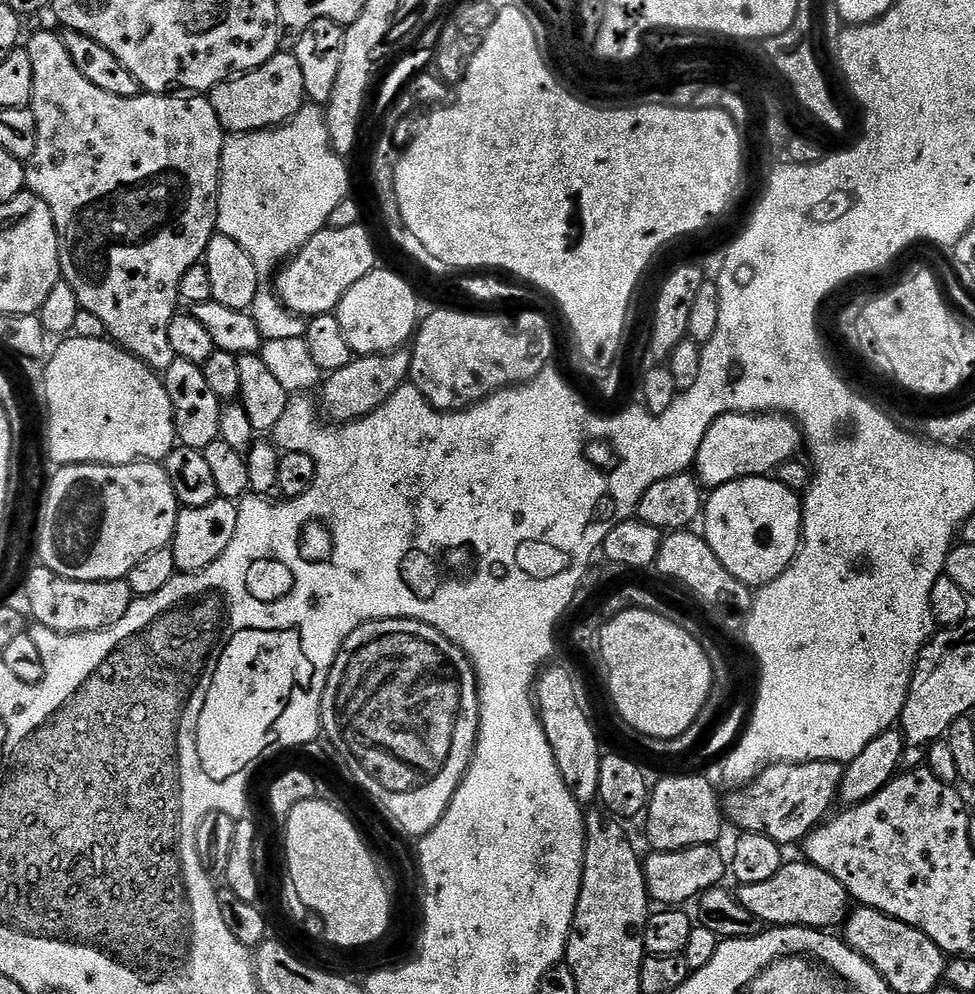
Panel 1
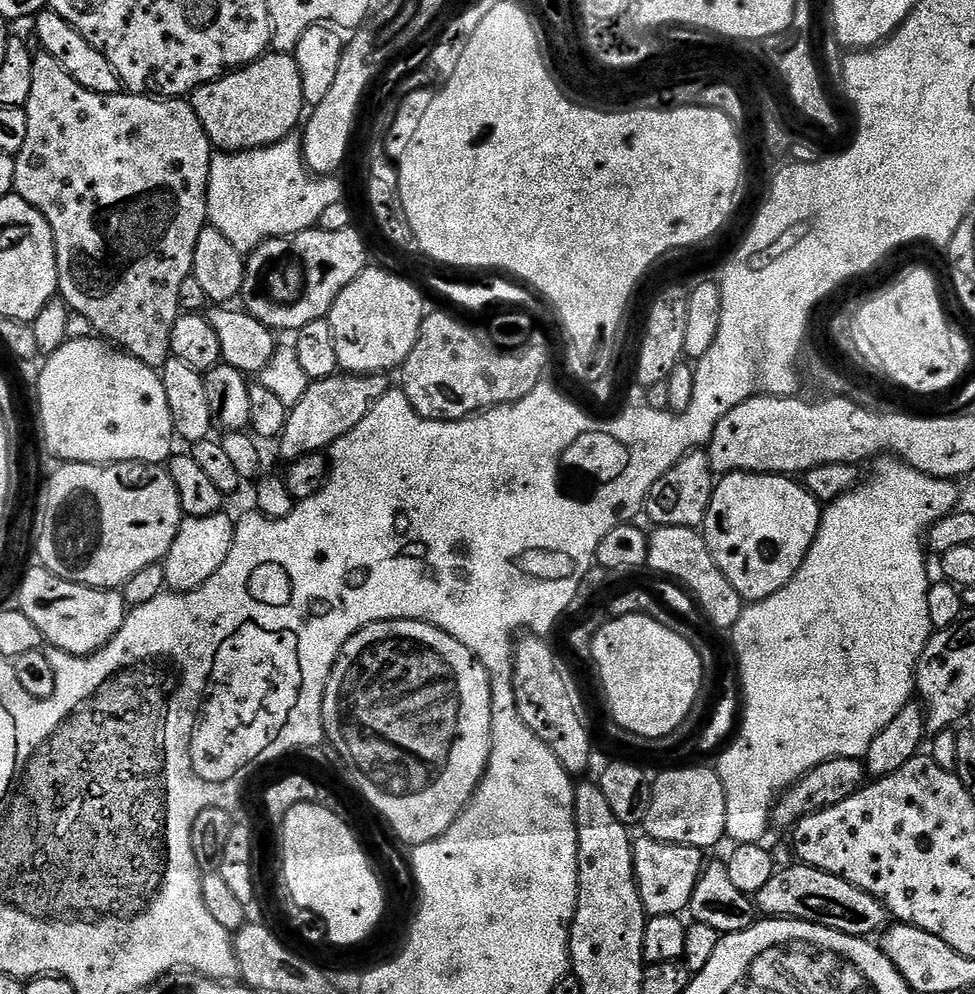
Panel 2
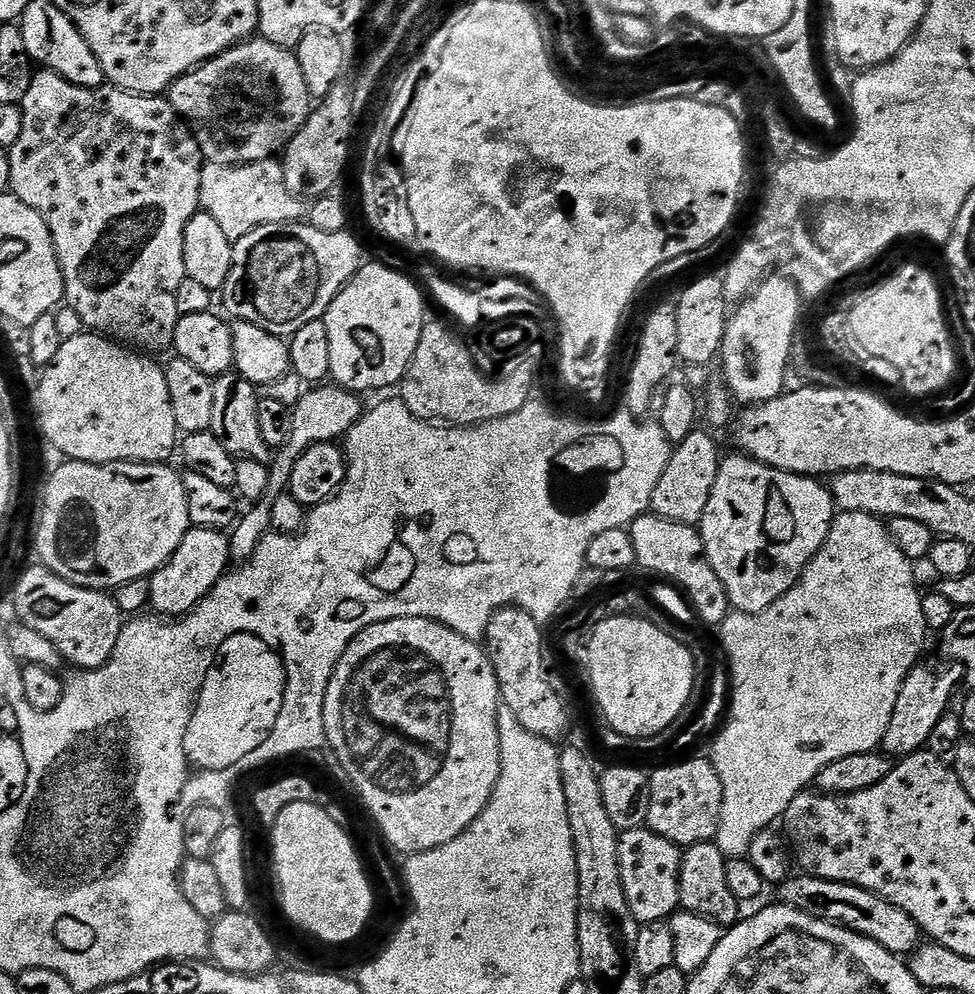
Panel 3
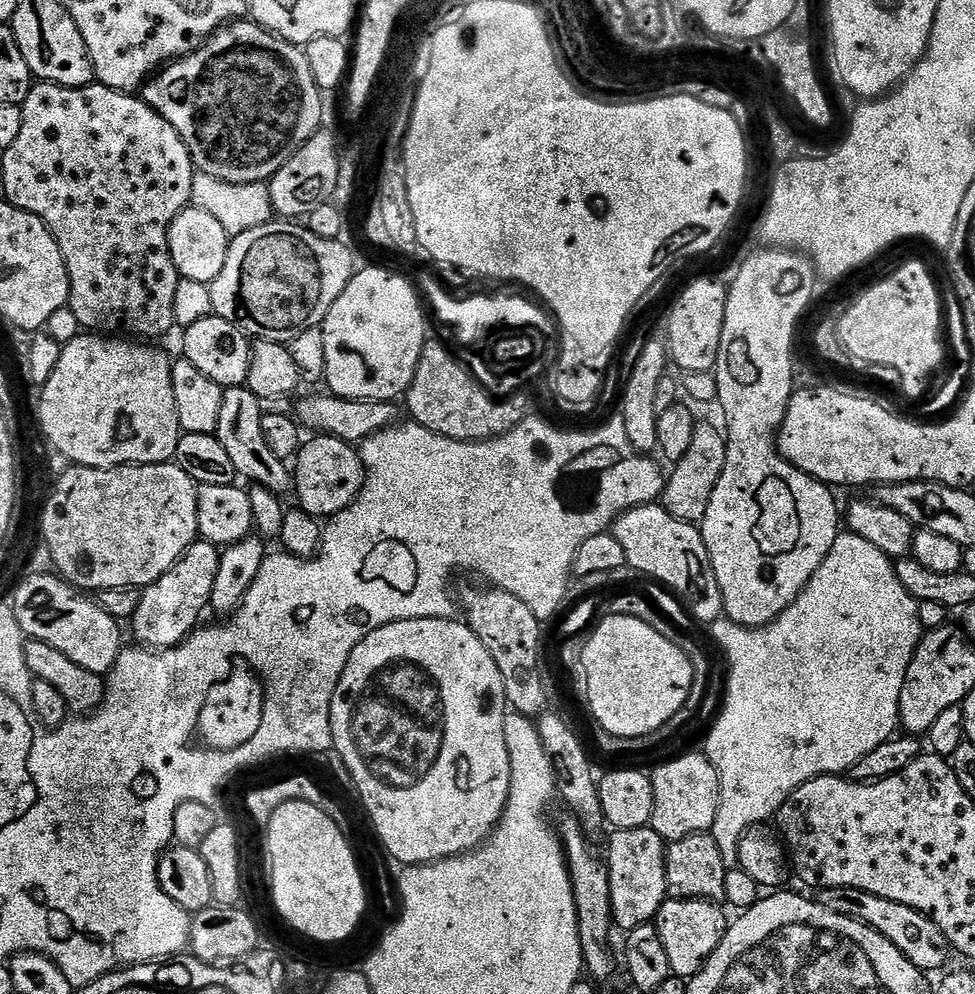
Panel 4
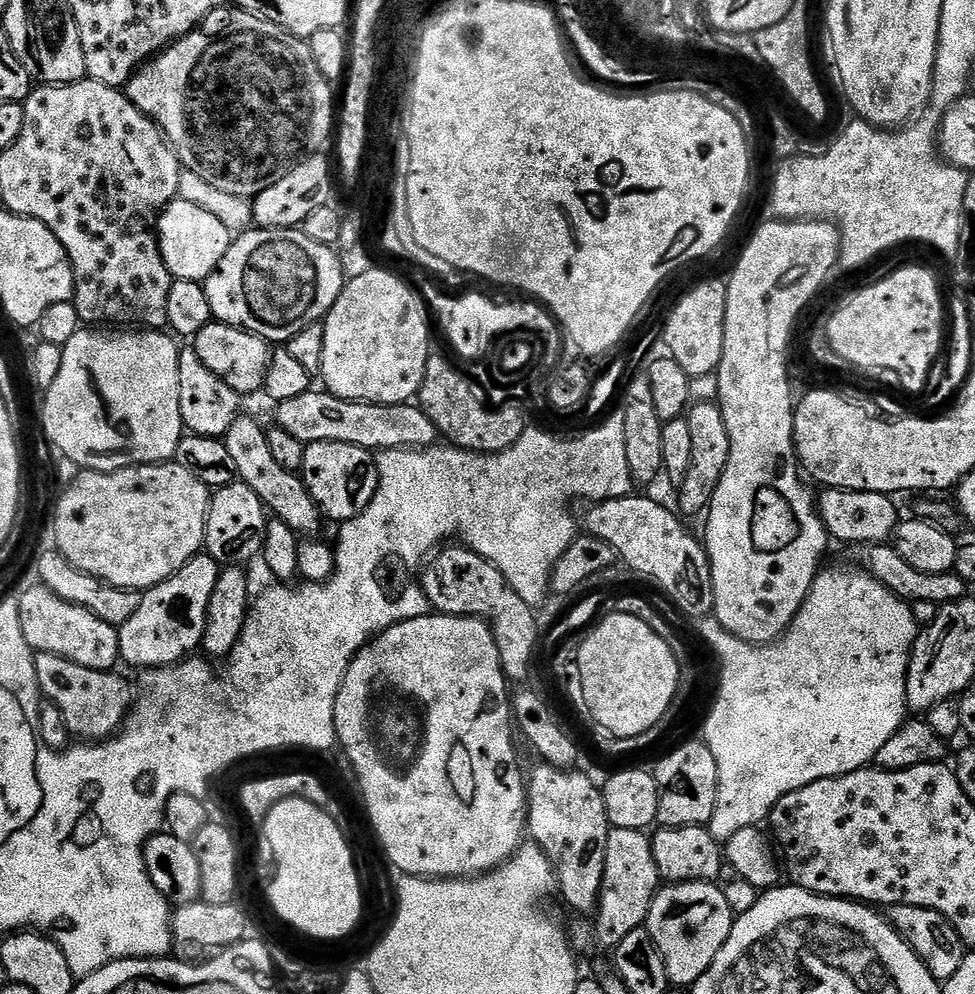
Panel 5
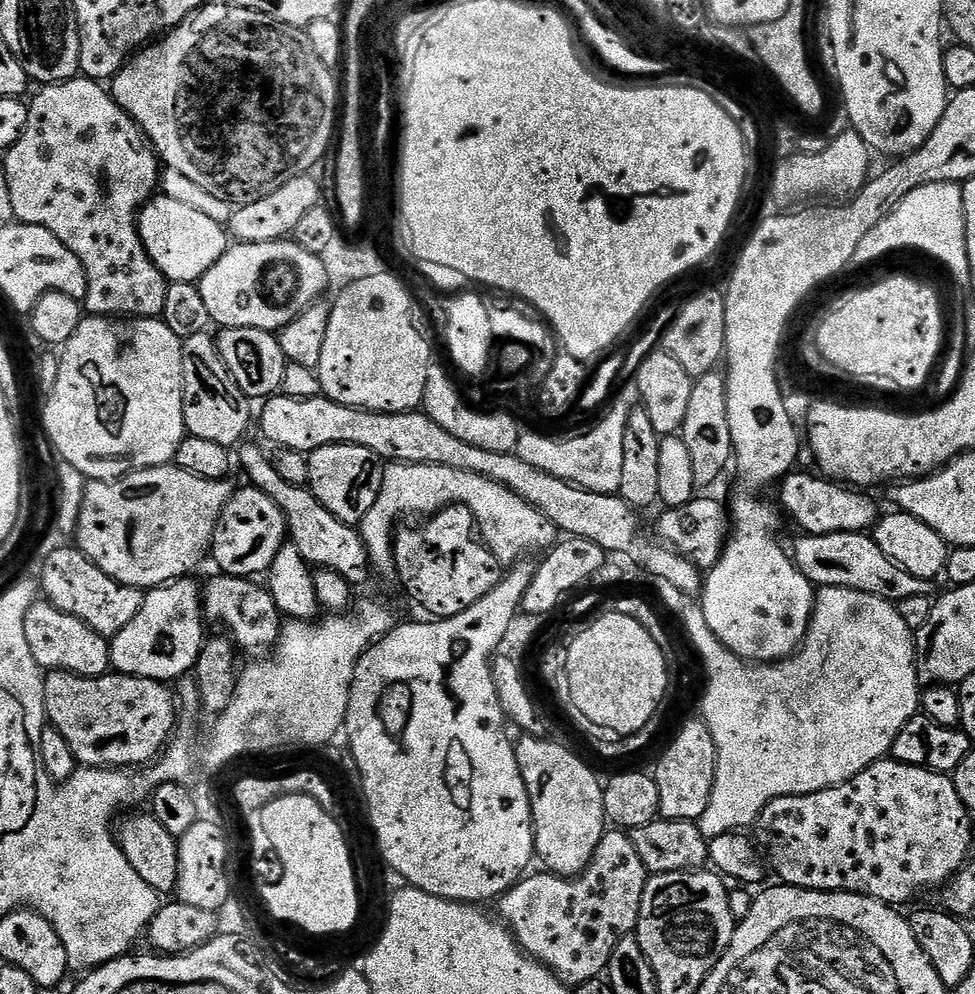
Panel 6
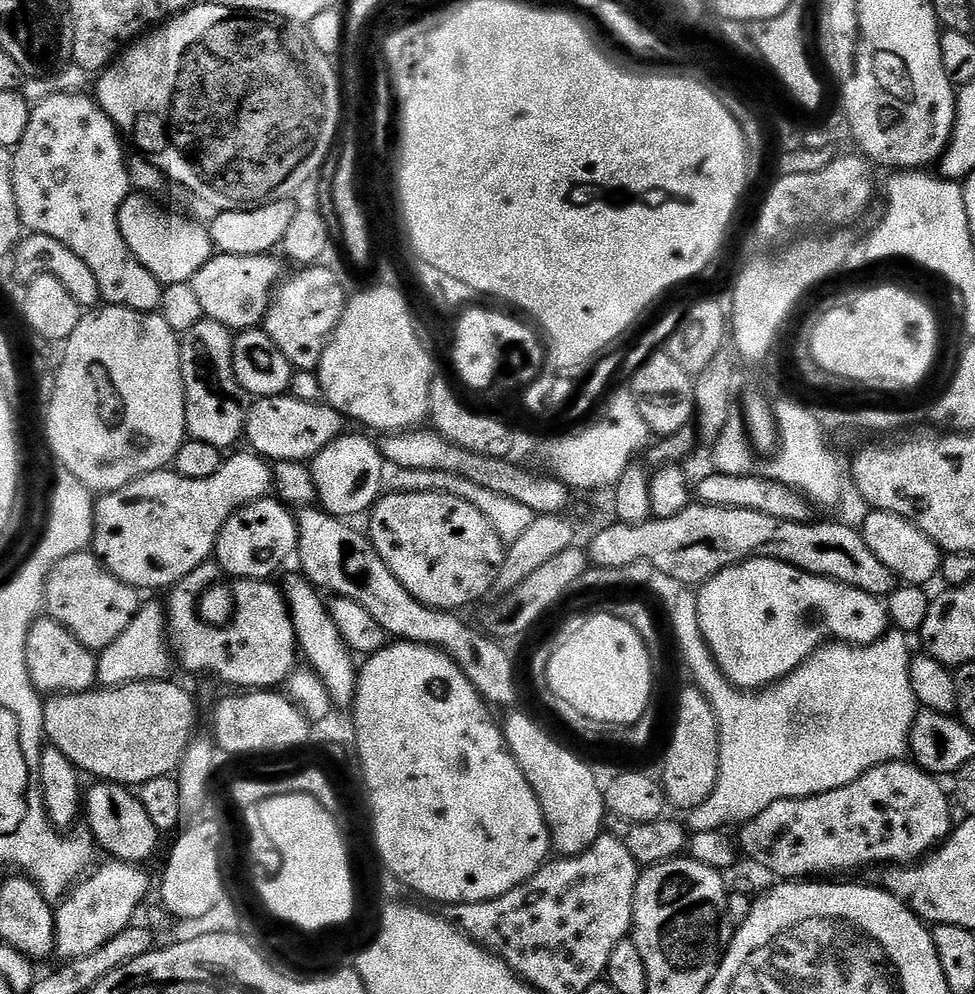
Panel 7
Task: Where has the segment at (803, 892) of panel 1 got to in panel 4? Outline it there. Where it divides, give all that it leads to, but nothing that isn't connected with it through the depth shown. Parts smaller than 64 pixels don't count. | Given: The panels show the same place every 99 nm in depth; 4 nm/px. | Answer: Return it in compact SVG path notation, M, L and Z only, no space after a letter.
M821 888L818 899L822 906L830 906L830 910L846 914L846 918L866 922L866 926L878 930L882 938L890 938L890 942L894 942L894 946L898 946L898 950L902 950L902 954L910 958L910 962L914 962L914 966L918 966L921 972L933 974L939 968L949 967L948 955L953 955L953 946L931 916L910 906L902 906L902 902L890 902L890 898L878 898L874 894L866 894L853 888Z

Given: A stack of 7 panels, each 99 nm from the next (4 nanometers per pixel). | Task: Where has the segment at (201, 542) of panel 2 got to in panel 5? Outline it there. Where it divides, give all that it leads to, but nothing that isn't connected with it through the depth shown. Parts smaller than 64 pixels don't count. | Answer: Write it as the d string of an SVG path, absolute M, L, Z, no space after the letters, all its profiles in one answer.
M197 554L170 578L158 582L141 595L138 610L130 622L118 629L120 634L120 659L135 670L168 668L193 655L204 643L206 610L214 582L218 582L221 565L213 556Z

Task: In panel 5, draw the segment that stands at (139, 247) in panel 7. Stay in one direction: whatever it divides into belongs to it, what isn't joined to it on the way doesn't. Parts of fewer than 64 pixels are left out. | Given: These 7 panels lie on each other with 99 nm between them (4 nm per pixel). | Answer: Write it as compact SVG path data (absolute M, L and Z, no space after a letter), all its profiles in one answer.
M179 198L167 204L161 212L155 233L160 238L160 253L169 274L177 280L201 282L208 279L218 262L222 262L234 239L234 233L222 226L219 218L214 218L214 214L202 210L202 206L194 206L194 202L186 202Z

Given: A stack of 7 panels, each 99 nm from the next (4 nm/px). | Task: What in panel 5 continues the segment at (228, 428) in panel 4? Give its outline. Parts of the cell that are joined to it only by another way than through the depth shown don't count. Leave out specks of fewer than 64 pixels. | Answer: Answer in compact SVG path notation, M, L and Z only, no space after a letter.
M241 414L230 426L228 433L222 437L226 450L234 457L234 466L239 483L250 486L254 494L275 519L286 522L290 530L298 534L316 534L322 521L322 513L306 490L303 479L295 472L282 470L278 462L270 455L270 442L265 425L255 415Z

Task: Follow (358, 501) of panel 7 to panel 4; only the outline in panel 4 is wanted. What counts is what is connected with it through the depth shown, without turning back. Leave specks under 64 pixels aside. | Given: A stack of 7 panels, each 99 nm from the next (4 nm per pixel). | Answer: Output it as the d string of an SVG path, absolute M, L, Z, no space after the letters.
M316 434L311 438L313 440L305 439L301 443L300 451L294 457L294 465L296 464L296 468L294 467L295 503L306 514L317 518L331 518L350 507L358 498L360 491L364 489L364 463L359 451L349 441L323 434Z

